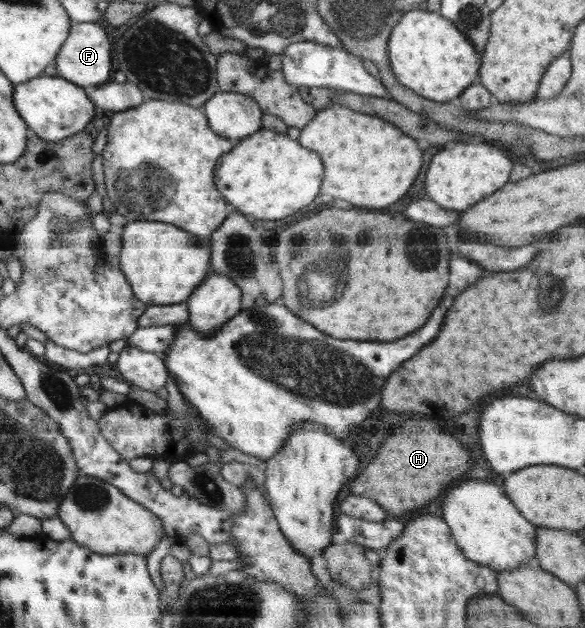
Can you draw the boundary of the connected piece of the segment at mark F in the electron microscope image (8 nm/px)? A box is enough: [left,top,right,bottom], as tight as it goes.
[54,22,111,86]

